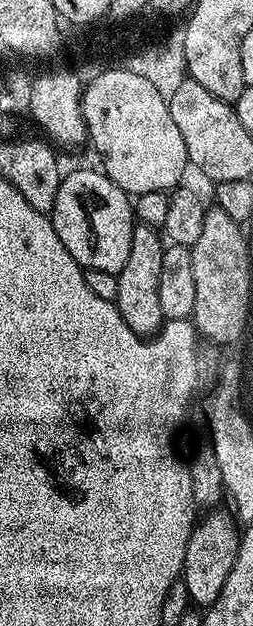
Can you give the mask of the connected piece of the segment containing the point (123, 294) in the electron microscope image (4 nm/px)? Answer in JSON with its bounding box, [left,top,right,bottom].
[116,223,166,337]

